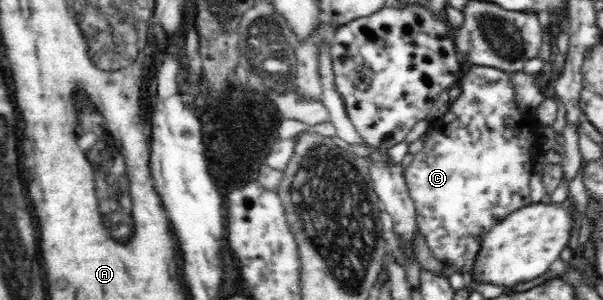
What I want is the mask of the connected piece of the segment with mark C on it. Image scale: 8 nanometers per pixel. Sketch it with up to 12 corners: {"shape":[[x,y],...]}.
{"shape":[[468,65],[405,173],[451,273],[531,203],[544,126]]}

